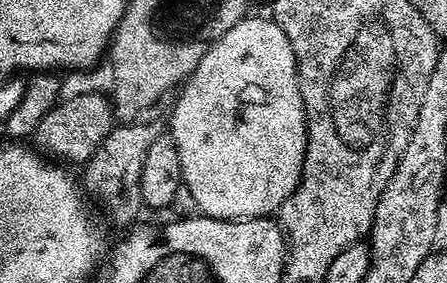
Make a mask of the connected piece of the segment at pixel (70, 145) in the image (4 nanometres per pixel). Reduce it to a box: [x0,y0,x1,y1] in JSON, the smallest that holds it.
[35,92,114,166]

